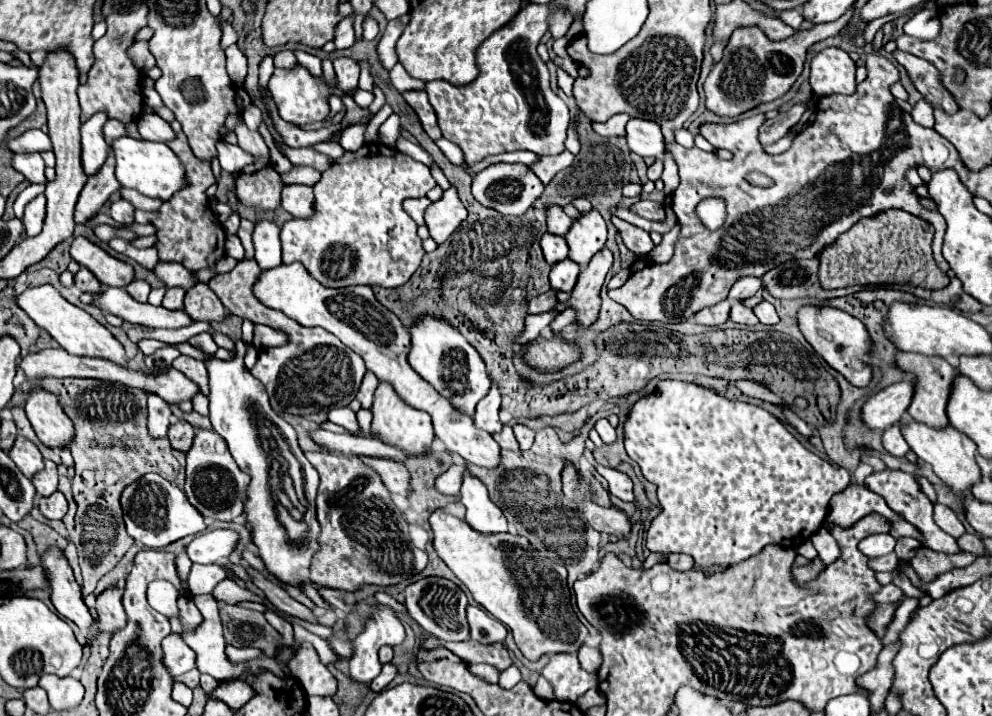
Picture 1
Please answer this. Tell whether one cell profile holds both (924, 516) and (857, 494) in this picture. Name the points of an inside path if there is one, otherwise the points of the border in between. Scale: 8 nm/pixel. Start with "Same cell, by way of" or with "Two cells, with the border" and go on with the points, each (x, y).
Two cells, with the border (864, 484), (868, 486), (868, 489), (884, 497), (888, 505), (894, 511), (900, 512), (900, 515), (905, 520)

